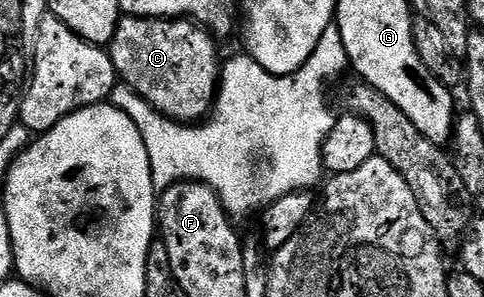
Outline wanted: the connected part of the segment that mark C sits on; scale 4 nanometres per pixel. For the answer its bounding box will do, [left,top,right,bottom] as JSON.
[111,17,221,124]

